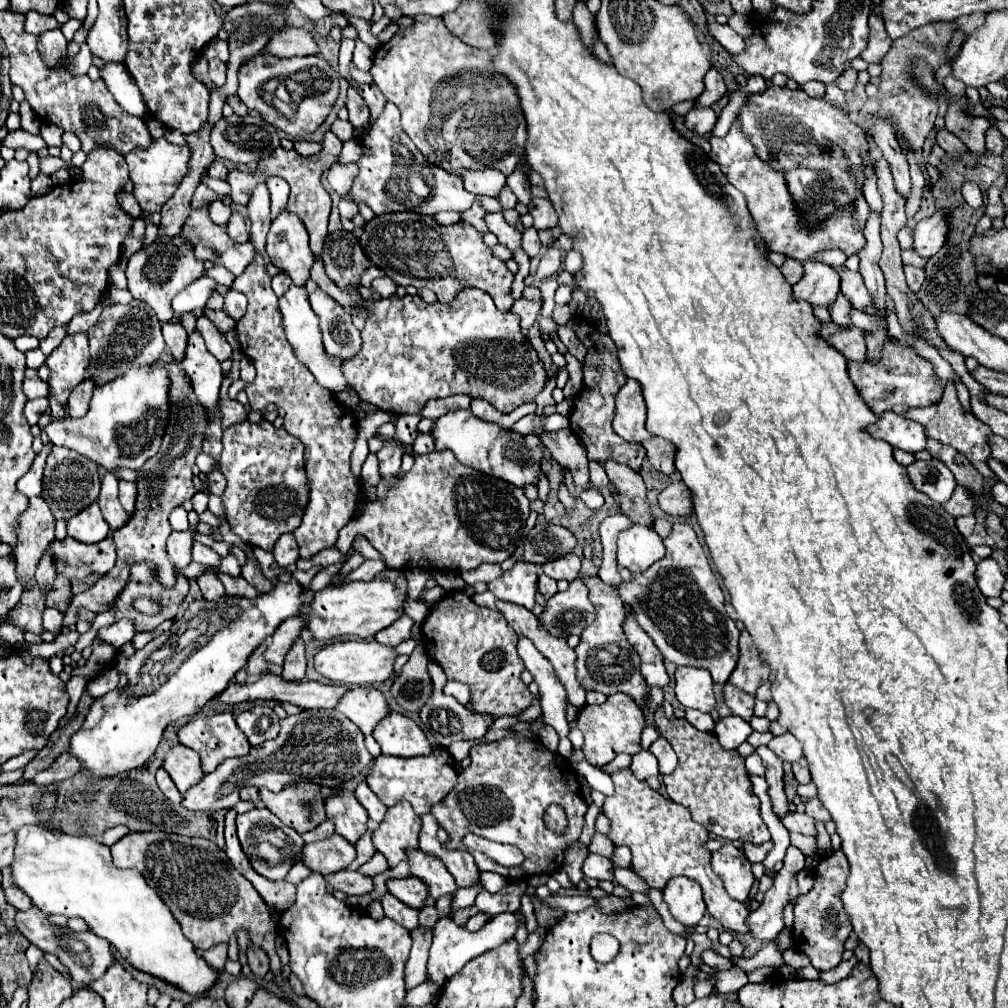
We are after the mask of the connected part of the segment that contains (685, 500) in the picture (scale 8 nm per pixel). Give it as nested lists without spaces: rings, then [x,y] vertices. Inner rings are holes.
[[[680,481],[666,487],[658,495],[660,509],[672,517],[686,517],[692,513],[692,491]]]

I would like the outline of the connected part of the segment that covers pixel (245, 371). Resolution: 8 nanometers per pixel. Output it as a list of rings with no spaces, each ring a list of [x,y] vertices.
[[[242,357],[242,361],[240,361],[240,379],[244,383],[252,383],[252,379],[254,379],[254,367],[248,357]]]

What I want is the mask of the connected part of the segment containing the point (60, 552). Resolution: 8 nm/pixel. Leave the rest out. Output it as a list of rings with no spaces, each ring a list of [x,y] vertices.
[[[72,537],[50,543],[56,555],[56,573],[64,573],[68,579],[84,579],[88,573],[108,573],[116,563],[116,547],[108,537],[100,543],[86,545]]]

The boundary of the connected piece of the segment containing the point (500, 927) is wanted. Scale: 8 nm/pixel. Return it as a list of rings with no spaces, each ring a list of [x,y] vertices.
[[[500,913],[496,917],[492,917],[486,927],[482,927],[476,933],[470,933],[466,927],[456,925],[450,917],[442,917],[436,921],[432,935],[432,947],[430,947],[430,957],[428,957],[428,981],[432,985],[442,987],[452,975],[456,975],[470,959],[482,955],[484,951],[490,951],[492,947],[498,947],[500,943],[504,943],[506,939],[512,939],[514,933],[518,929],[518,919],[514,913]]]

